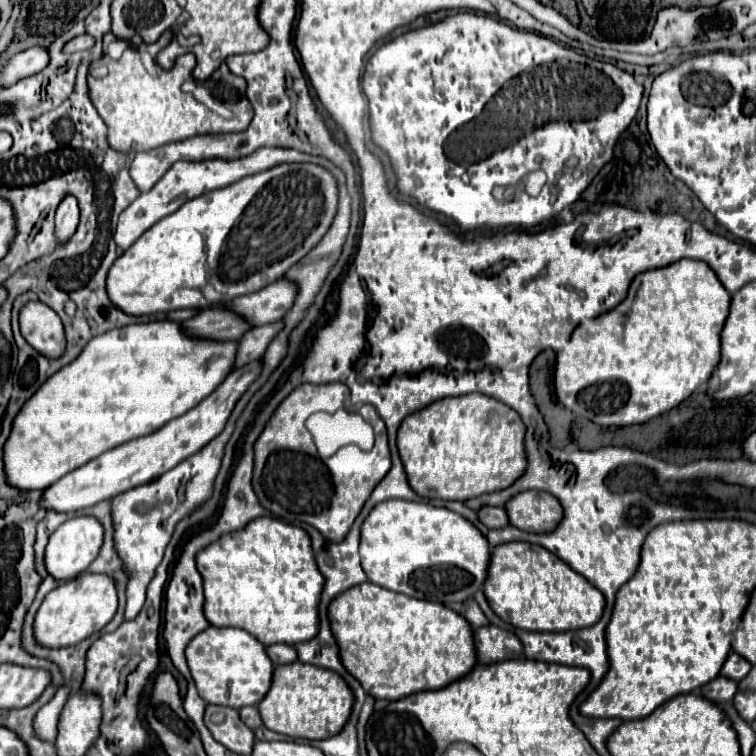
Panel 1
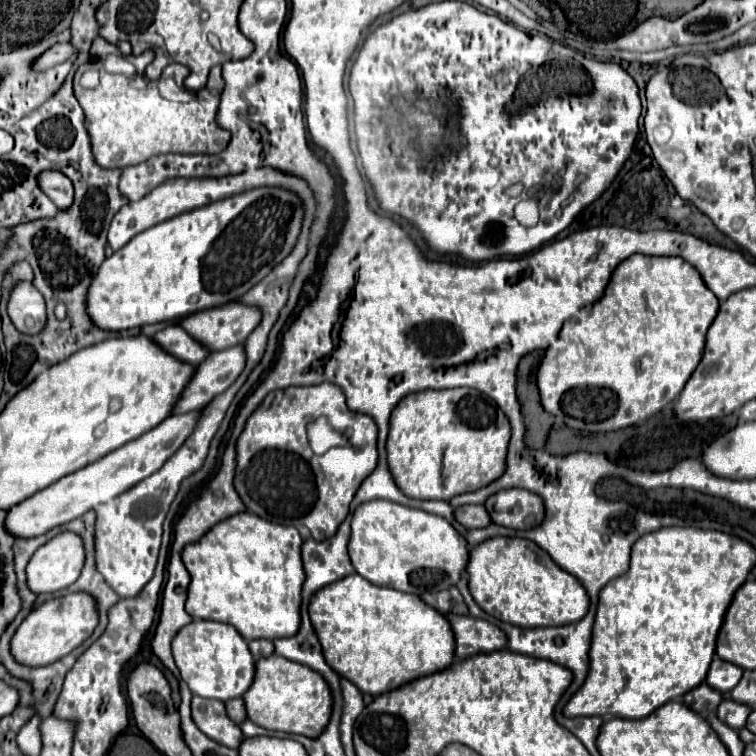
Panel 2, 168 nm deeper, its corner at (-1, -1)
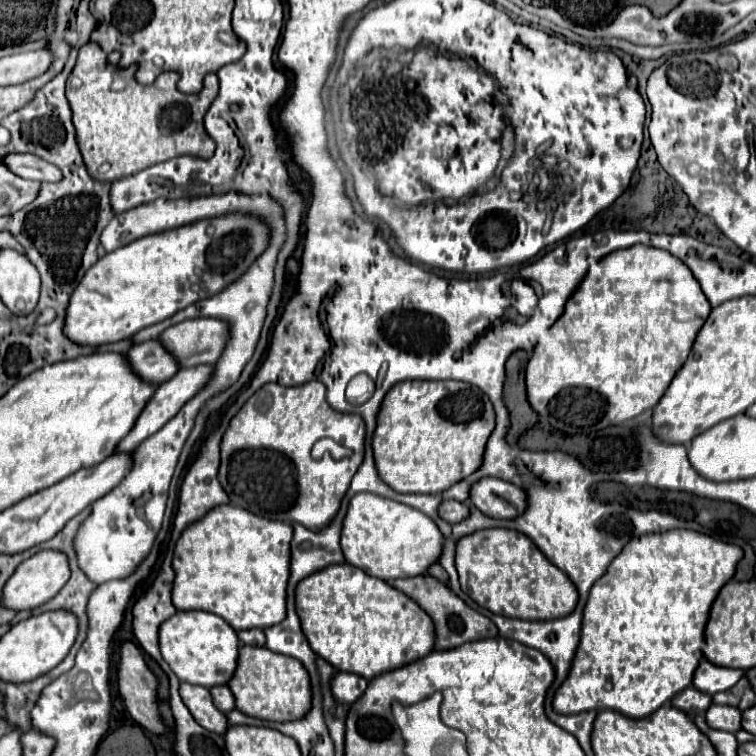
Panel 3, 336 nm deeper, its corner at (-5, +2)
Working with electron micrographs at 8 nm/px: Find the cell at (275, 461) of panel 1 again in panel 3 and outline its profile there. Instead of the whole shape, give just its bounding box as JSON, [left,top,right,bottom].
[218,379,366,529]

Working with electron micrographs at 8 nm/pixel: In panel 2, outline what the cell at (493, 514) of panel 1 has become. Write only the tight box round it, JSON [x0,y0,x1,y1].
[454,506,490,528]

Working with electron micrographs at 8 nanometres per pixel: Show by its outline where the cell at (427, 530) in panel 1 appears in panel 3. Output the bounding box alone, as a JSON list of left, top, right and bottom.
[340,493,444,581]

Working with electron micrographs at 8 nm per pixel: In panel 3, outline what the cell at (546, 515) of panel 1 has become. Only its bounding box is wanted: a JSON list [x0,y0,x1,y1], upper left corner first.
[470,477,528,519]

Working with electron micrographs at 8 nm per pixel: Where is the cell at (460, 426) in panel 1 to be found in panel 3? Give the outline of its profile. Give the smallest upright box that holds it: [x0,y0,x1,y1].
[372,381,494,493]

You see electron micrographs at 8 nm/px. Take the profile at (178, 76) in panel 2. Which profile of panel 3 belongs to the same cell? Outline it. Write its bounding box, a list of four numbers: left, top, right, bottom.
[66,41,218,181]

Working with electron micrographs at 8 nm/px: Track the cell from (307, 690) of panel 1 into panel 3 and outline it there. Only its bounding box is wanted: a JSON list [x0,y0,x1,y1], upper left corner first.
[228,645,312,723]

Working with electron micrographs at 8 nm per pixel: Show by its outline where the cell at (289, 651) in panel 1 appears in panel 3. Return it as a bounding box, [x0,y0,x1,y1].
[238,629,266,647]

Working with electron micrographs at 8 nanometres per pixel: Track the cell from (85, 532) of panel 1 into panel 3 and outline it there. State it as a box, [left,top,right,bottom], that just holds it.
[4,549,70,611]

